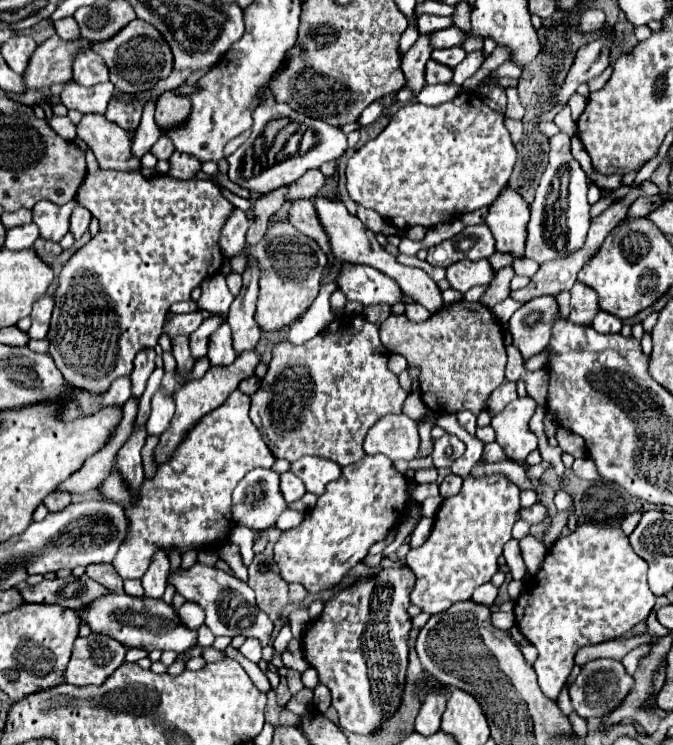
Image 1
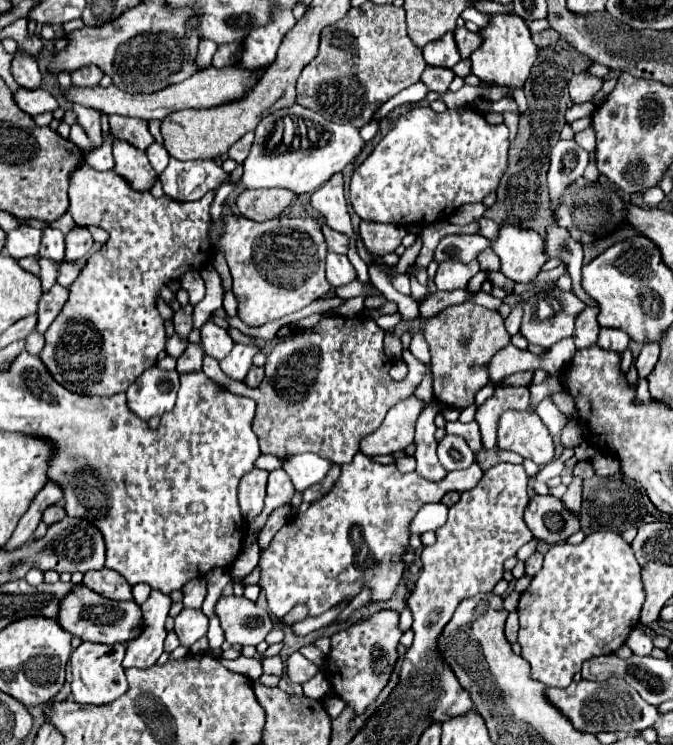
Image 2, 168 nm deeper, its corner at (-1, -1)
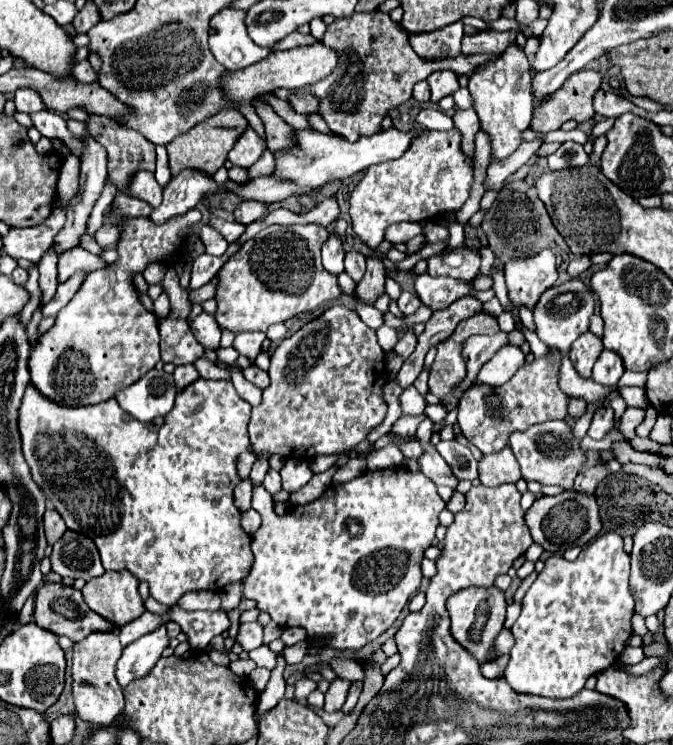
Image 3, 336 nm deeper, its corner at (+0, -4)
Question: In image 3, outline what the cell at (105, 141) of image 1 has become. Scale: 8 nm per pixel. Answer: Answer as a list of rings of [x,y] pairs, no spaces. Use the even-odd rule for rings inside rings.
[[[138,172],[134,178],[132,178],[132,184],[130,184],[130,190],[132,190],[132,196],[138,196],[140,200],[146,200],[152,208],[158,208],[160,206],[160,200],[162,200],[162,188],[158,186],[158,182],[154,180],[154,174],[152,172]]]

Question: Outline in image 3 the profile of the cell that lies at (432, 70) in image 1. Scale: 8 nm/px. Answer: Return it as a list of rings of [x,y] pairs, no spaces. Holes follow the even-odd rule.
[[[436,70],[436,72],[432,72],[428,76],[428,84],[430,84],[430,90],[432,90],[432,96],[430,96],[432,102],[440,102],[444,96],[450,96],[460,88],[458,74],[452,72],[452,70]]]

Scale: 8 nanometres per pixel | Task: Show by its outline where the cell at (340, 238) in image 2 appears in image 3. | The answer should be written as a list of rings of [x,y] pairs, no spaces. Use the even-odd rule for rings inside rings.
[[[348,252],[346,258],[344,258],[344,266],[346,266],[348,276],[354,282],[360,282],[364,272],[366,272],[366,258],[360,252]]]

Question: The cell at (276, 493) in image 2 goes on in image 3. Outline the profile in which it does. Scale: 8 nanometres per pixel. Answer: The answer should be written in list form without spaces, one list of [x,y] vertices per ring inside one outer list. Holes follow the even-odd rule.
[[[268,470],[268,472],[266,472],[266,478],[264,478],[264,486],[266,486],[266,490],[268,490],[270,494],[280,492],[280,490],[282,490],[282,486],[280,486],[280,474],[278,474],[276,470]]]

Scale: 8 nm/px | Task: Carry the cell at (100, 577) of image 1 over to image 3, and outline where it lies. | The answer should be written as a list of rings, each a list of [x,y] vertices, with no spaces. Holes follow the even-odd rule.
[[[128,570],[104,572],[100,578],[92,578],[82,588],[82,594],[90,610],[112,622],[116,630],[144,612],[144,602],[138,594],[138,580]]]

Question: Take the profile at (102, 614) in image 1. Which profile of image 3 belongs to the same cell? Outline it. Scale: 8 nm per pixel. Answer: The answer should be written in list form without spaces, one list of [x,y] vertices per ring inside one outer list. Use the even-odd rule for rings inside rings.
[[[44,582],[44,586],[36,592],[36,602],[34,602],[34,622],[56,634],[56,636],[66,636],[72,642],[80,642],[84,640],[88,634],[96,632],[96,630],[104,630],[110,632],[114,630],[112,624],[108,624],[108,620],[104,620],[102,616],[98,616],[96,612],[92,612],[86,602],[82,600],[82,592],[76,590],[74,586],[66,586],[66,584],[56,584],[56,582]]]

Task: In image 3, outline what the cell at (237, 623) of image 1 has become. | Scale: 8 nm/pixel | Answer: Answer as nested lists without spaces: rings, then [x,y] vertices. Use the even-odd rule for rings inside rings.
[[[252,622],[252,624],[240,624],[240,630],[238,630],[238,642],[242,644],[242,648],[246,652],[254,650],[254,648],[260,648],[264,642],[262,642],[262,626],[258,622]]]

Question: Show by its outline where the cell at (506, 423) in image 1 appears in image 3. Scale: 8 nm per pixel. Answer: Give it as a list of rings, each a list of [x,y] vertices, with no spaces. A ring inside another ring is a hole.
[[[562,420],[542,422],[542,424],[528,428],[526,432],[514,432],[508,444],[518,460],[522,478],[526,482],[532,482],[532,480],[540,482],[542,486],[560,486],[564,490],[572,490],[574,480],[582,464],[586,462],[586,454],[580,446],[580,440],[574,438],[572,428]]]

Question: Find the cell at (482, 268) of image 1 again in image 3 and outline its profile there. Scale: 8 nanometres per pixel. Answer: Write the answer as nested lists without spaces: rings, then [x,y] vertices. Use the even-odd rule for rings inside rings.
[[[460,246],[446,254],[430,256],[428,260],[428,274],[430,276],[452,276],[460,280],[472,280],[480,272],[480,252],[468,246]]]

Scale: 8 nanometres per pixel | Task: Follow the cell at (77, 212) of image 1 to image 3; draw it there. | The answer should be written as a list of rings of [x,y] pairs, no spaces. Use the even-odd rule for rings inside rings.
[[[78,246],[70,252],[60,254],[60,258],[58,258],[58,282],[68,280],[78,270],[92,272],[92,270],[100,270],[104,266],[108,266],[108,264],[102,258],[98,258],[98,256],[94,256],[88,250]]]

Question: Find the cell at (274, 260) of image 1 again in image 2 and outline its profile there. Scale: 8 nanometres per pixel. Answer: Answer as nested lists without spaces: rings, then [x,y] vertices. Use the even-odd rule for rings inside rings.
[[[223,203],[223,231],[219,235],[217,251],[227,259],[233,275],[233,291],[239,299],[239,319],[251,327],[261,327],[267,321],[281,319],[293,311],[303,309],[311,301],[325,297],[331,289],[325,279],[327,245],[321,227],[315,219],[275,217],[257,223],[229,211]]]

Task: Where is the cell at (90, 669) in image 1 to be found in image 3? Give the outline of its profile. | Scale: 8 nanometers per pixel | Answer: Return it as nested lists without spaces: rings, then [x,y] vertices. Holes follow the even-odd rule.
[[[92,632],[88,638],[74,644],[72,696],[74,696],[76,712],[80,720],[96,728],[110,726],[116,720],[116,716],[124,710],[124,694],[114,678],[114,666],[122,650],[124,648],[118,640],[118,632]]]

